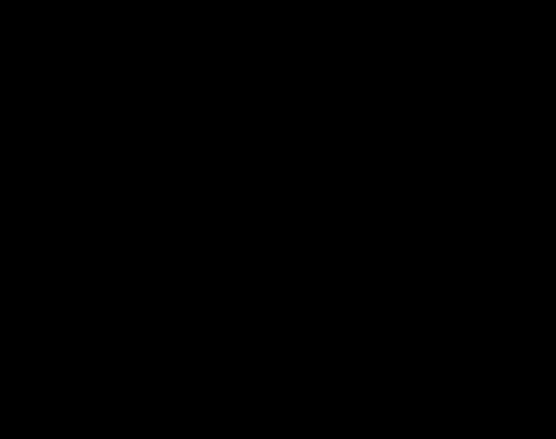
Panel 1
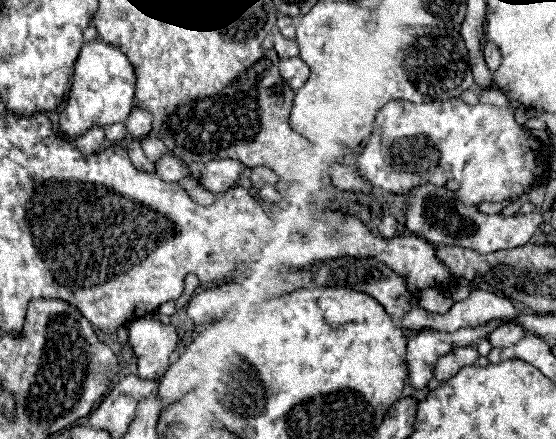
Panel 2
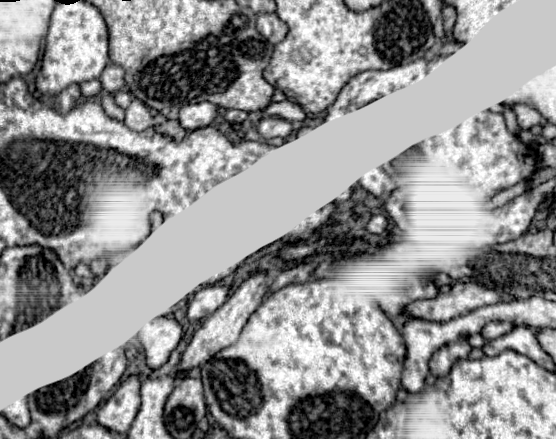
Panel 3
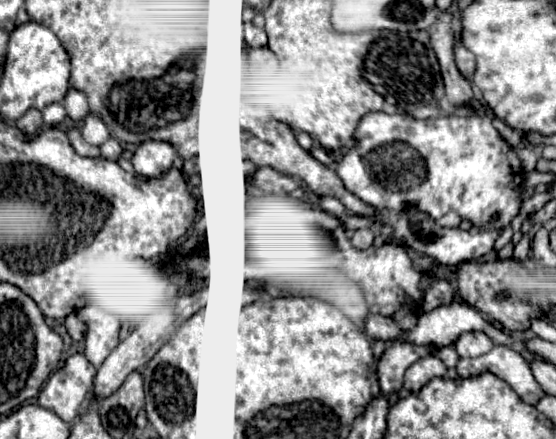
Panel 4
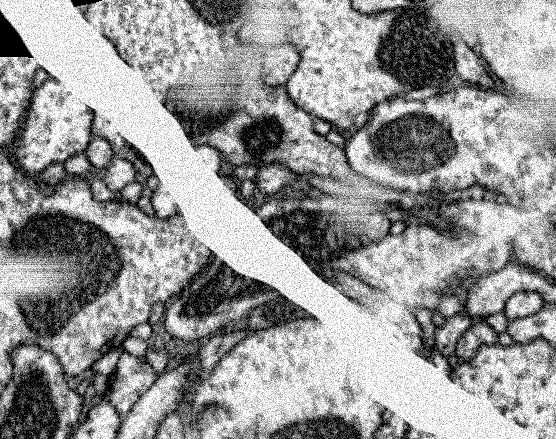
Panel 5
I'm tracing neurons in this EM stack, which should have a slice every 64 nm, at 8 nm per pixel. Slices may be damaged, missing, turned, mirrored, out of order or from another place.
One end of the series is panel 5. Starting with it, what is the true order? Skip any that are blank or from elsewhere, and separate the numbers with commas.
5, 4, 2, 3

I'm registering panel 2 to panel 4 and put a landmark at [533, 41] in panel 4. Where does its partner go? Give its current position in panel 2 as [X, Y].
[555, 30]

